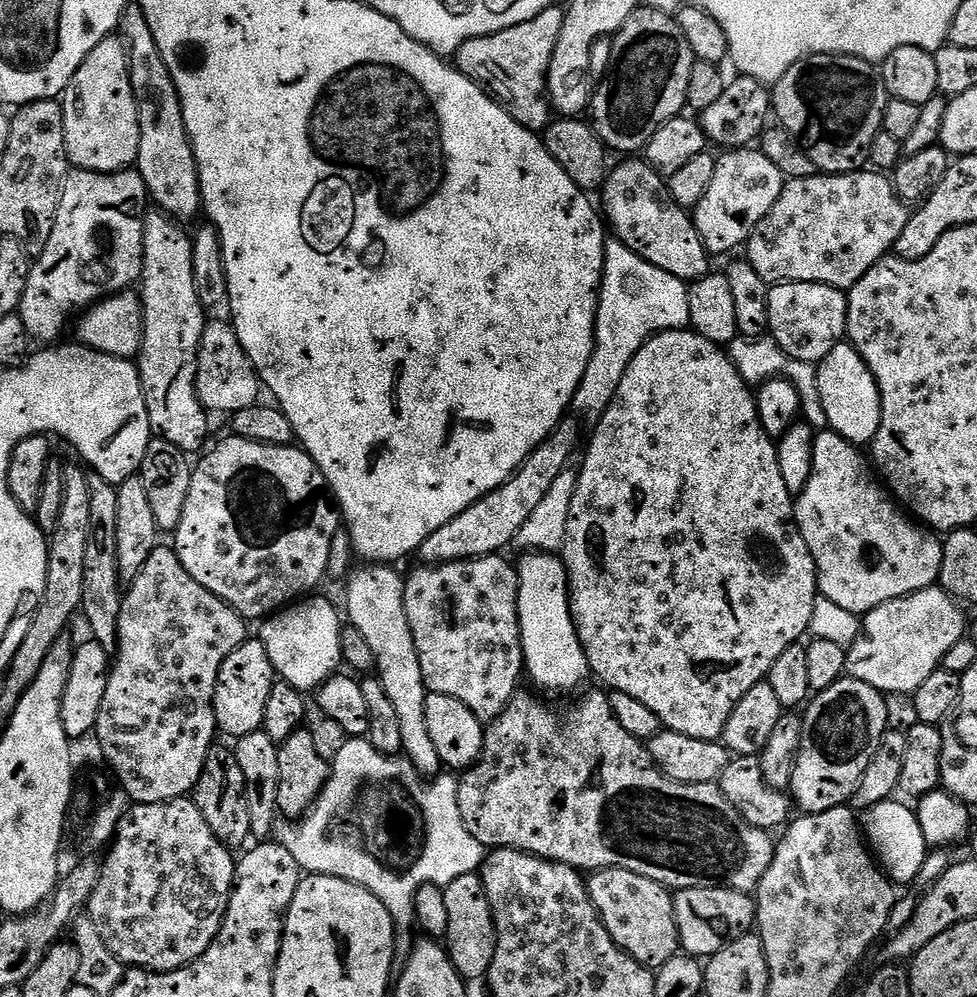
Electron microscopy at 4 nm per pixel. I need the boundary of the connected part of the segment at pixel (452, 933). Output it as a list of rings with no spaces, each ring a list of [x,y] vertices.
[[[476,872],[462,874],[462,878],[454,878],[454,882],[443,885],[446,898],[446,918],[448,934],[446,951],[460,979],[483,981],[488,975],[488,967],[494,958],[496,949],[496,923],[490,910],[490,898],[486,896],[484,884]]]

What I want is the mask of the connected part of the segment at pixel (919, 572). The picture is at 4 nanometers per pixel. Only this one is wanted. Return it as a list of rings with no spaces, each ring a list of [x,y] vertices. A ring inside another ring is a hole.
[[[821,431],[812,445],[812,473],[806,486],[795,497],[794,511],[796,524],[816,563],[819,595],[834,602],[834,606],[842,606],[842,610],[867,614],[882,603],[933,587],[940,579],[944,545],[939,535],[913,522],[901,511],[897,501],[890,498],[874,475],[865,453],[863,456],[860,452],[863,451],[857,445],[848,443],[838,433]]]

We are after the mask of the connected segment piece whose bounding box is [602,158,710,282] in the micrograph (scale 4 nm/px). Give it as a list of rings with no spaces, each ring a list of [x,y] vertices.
[[[643,158],[621,160],[624,161],[605,175],[602,185],[602,216],[611,235],[634,250],[634,254],[646,258],[650,266],[658,266],[658,270],[666,270],[674,278],[691,282],[709,275],[710,253],[698,234],[696,221],[686,209],[673,202],[665,177]]]

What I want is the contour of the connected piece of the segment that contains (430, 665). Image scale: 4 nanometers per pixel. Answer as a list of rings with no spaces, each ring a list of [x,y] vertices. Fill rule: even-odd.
[[[497,554],[495,556],[480,556],[476,560],[455,560],[449,564],[438,564],[435,566],[419,566],[412,573],[407,573],[404,582],[404,605],[406,606],[406,622],[410,622],[410,634],[414,634],[414,650],[418,650],[418,666],[422,666],[422,678],[424,679],[424,685],[428,687],[429,692],[434,694],[446,694],[446,698],[458,698],[458,702],[462,702],[462,706],[470,706],[470,710],[476,715],[481,724],[487,726],[492,723],[494,718],[498,718],[506,710],[506,706],[512,701],[512,697],[516,695],[518,691],[518,685],[520,676],[522,680],[522,673],[524,672],[524,647],[520,641],[520,619],[518,618],[518,578],[516,577],[516,568],[513,565],[508,565],[504,561],[503,555]]]

